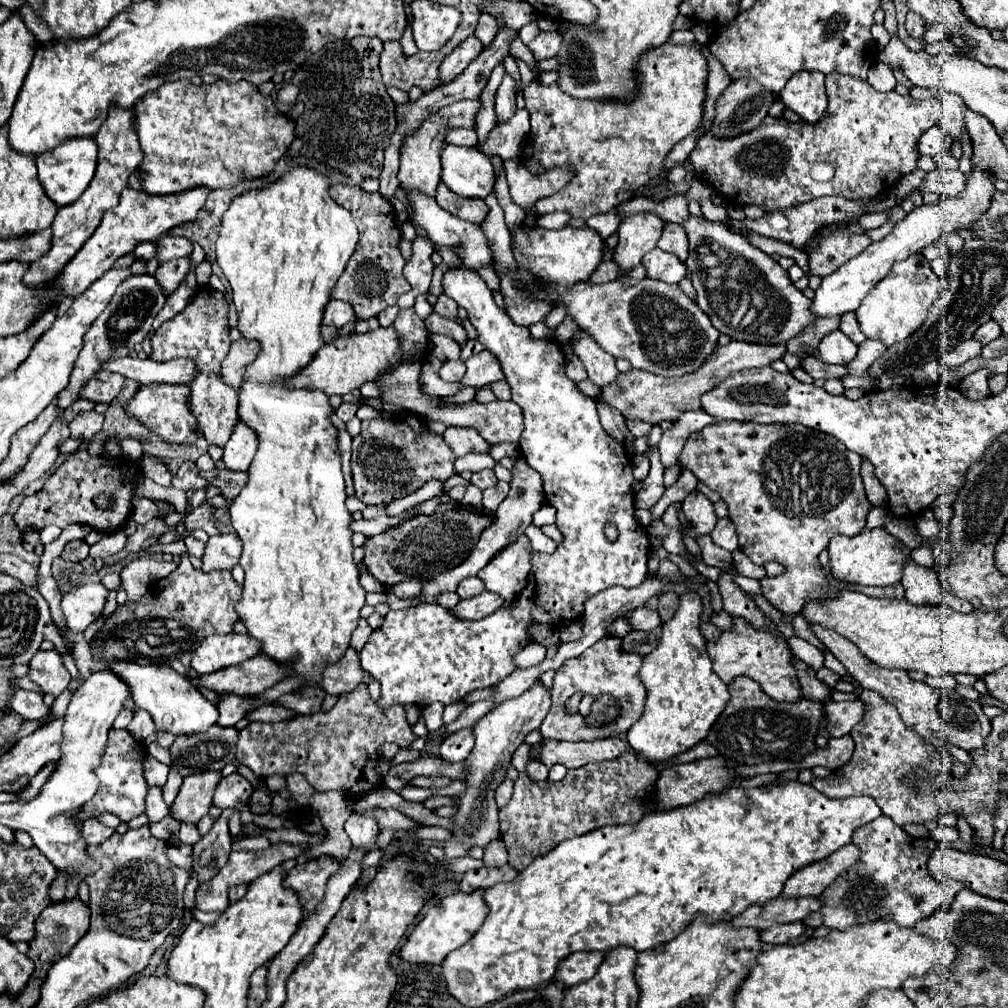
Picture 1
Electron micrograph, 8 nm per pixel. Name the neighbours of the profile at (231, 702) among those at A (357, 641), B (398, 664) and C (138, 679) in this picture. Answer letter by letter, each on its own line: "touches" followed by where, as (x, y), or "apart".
A: apart
B: apart
C: touches (218, 713)

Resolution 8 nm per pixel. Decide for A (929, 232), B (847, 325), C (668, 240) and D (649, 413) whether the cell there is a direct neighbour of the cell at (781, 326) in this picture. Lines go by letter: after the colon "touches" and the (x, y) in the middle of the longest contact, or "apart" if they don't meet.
A: touches (810, 309)
B: apart
C: touches (687, 242)
D: touches (758, 343)

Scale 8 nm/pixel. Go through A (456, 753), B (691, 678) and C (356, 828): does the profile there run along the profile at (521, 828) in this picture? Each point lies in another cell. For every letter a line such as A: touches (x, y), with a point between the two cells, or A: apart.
A: apart
B: touches (642, 757)
C: apart

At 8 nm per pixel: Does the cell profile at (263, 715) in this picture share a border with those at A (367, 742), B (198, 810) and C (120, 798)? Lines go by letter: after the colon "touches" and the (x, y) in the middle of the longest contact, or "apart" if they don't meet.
A: touches (276, 722)
B: apart
C: apart

